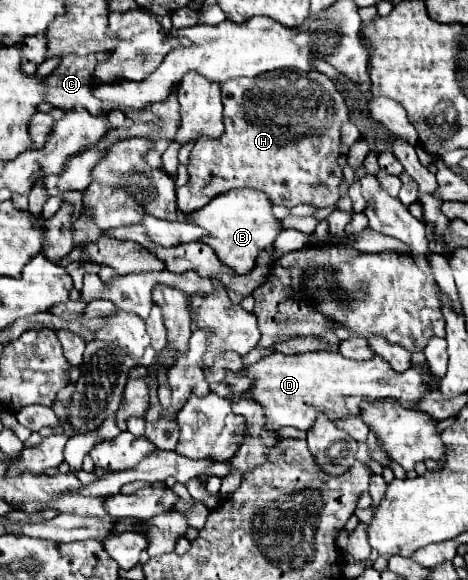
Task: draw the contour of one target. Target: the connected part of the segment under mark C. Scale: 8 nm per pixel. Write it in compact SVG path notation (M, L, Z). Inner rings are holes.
M109 51L101 55L63 55L59 67L47 77L49 79L49 95L47 103L59 109L73 109L73 105L85 107L91 115L103 115L103 101L97 101L95 87L99 85L93 77L95 67L109 59Z

